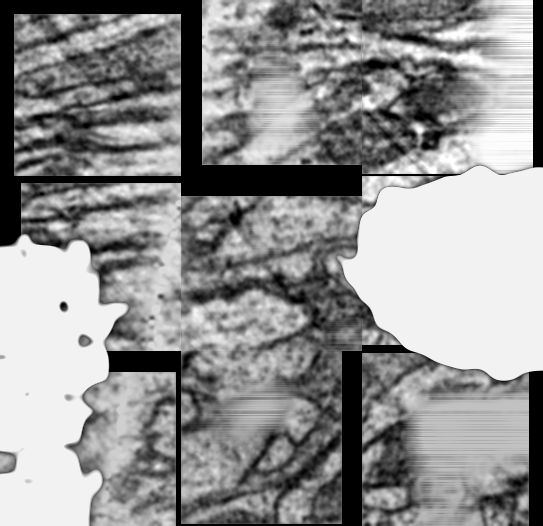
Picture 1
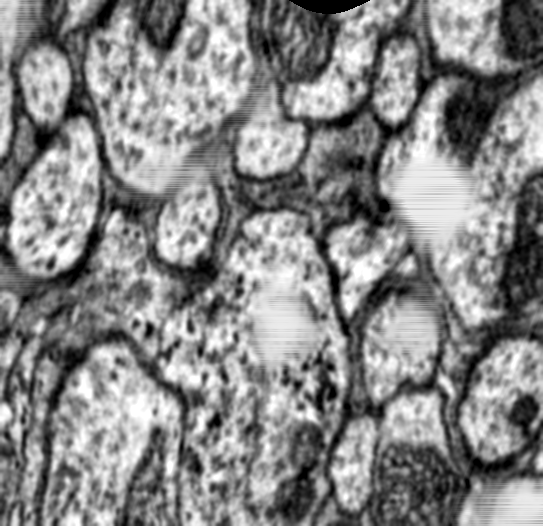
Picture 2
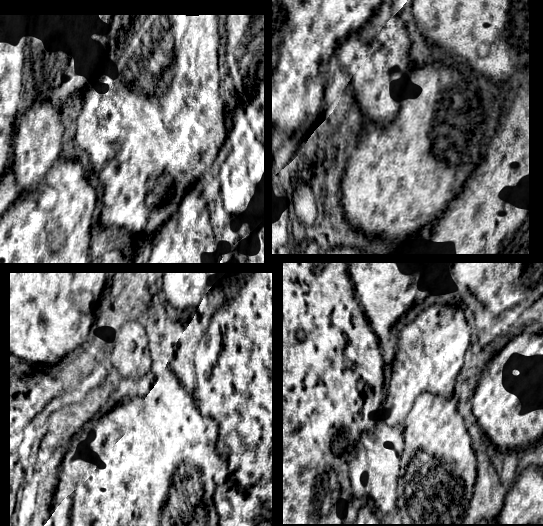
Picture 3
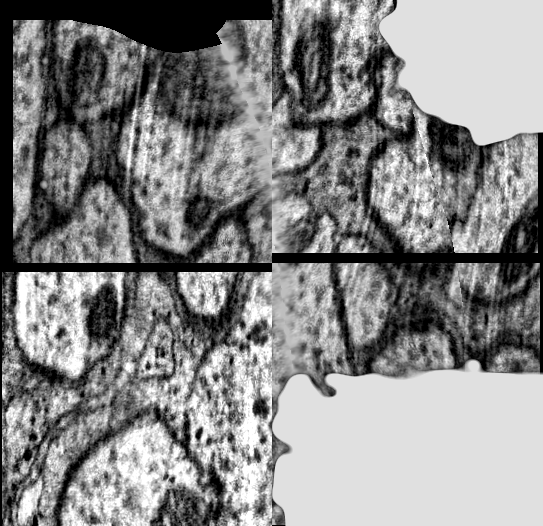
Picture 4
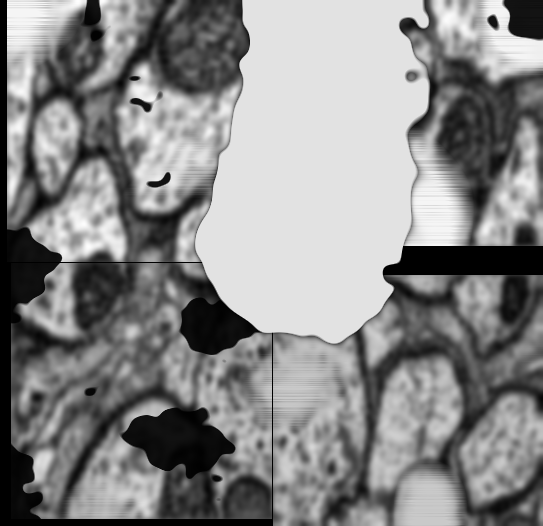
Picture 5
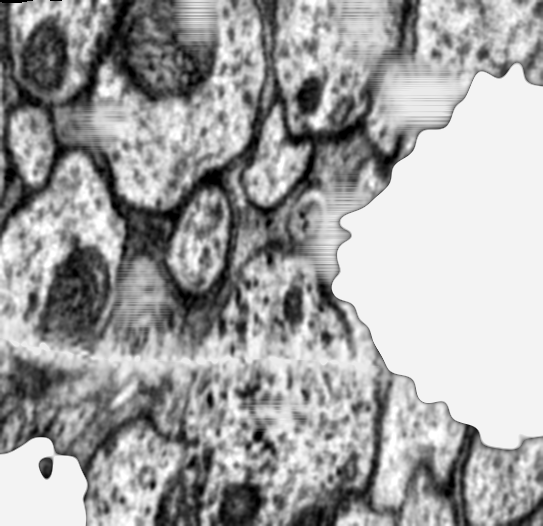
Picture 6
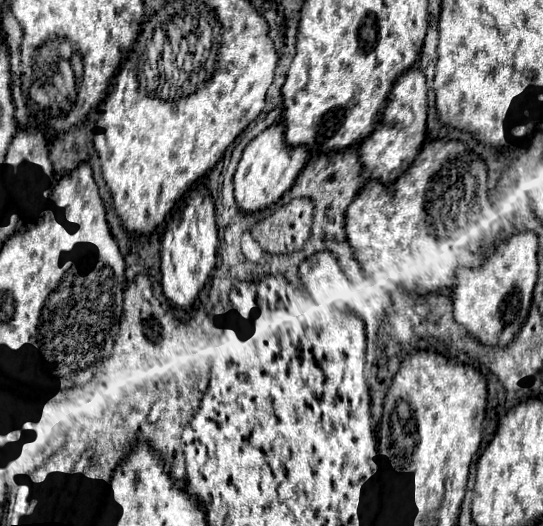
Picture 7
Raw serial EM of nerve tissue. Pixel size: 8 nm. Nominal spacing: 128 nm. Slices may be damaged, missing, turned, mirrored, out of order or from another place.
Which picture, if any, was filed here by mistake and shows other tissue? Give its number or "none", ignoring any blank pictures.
1

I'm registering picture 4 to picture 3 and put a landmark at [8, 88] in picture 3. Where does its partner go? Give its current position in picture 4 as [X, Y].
[33, 92]

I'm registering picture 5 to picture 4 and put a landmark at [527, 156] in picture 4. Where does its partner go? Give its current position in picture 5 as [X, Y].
[531, 157]

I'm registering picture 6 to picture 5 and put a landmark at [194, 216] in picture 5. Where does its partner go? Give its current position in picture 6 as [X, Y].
[190, 214]

